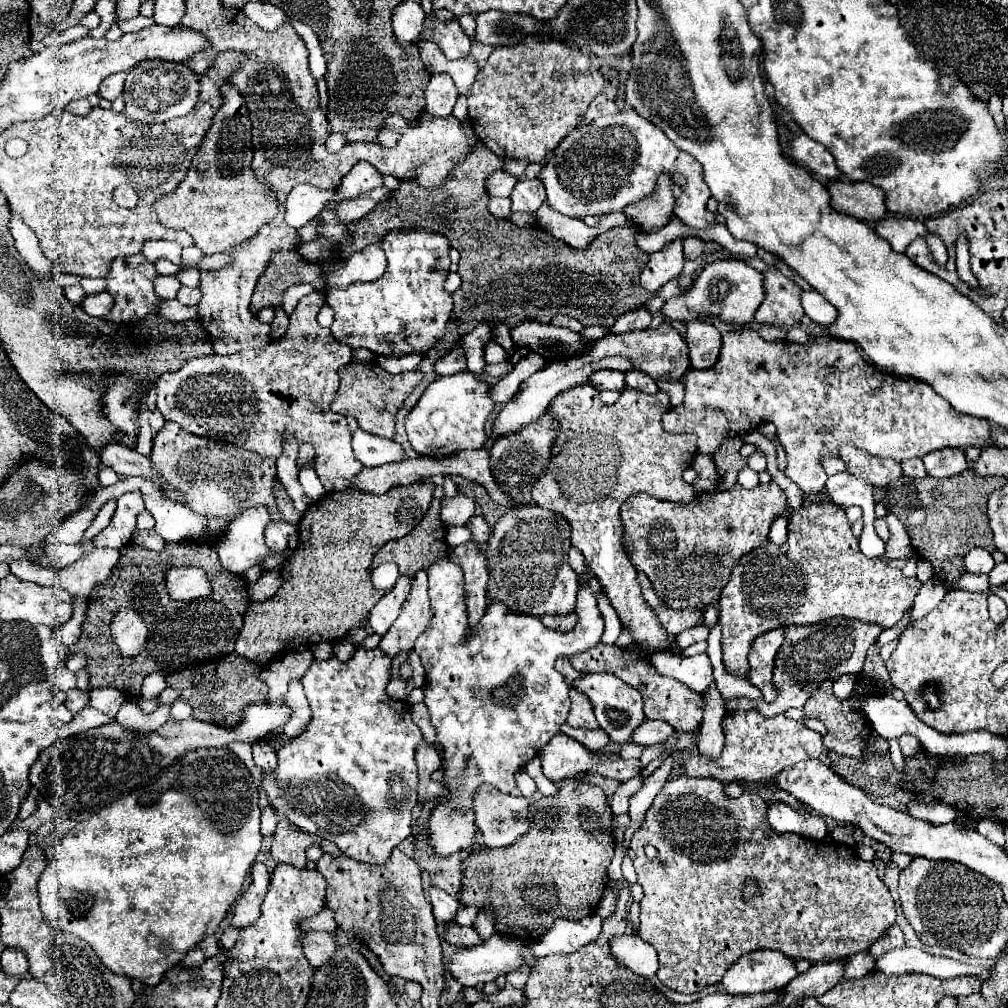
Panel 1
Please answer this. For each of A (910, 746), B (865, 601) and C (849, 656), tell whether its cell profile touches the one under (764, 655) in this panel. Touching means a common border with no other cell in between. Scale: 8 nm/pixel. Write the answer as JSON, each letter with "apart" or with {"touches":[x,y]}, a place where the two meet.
{"A":"apart","B":{"touches":[752,643]},"C":{"touches":[774,666]}}

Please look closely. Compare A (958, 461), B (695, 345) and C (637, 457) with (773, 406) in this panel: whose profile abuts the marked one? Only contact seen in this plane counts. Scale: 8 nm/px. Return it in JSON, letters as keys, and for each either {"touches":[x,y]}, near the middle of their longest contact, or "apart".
{"A":{"touches":[938,450]},"B":{"touches":[716,359]},"C":{"touches":[679,433]}}

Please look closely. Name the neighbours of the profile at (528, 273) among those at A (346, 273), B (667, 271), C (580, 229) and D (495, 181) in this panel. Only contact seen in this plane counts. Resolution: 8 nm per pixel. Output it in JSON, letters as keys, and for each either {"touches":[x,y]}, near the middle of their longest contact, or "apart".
{"A":{"touches":[363,248]},"B":{"touches":[642,285]},"C":{"touches":[563,240]},"D":{"touches":[486,179]}}

